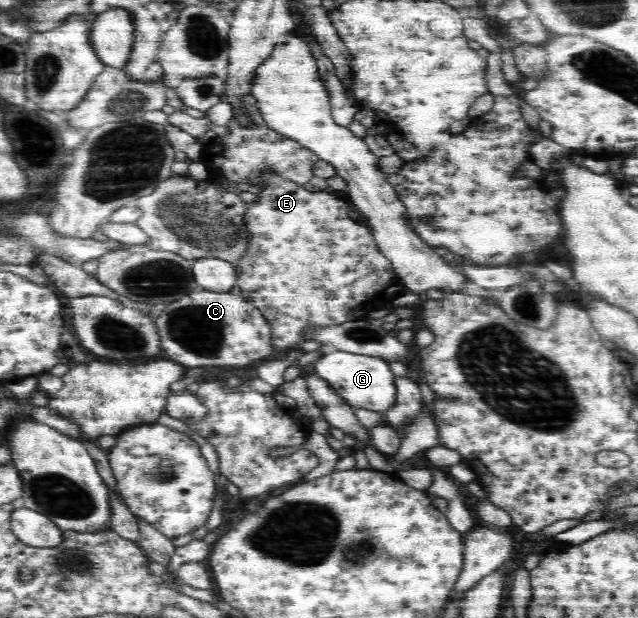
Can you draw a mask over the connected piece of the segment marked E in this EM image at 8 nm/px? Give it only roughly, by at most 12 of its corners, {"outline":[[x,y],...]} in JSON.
{"outline":[[267,172],[235,264],[280,349],[405,285],[350,203]]}

